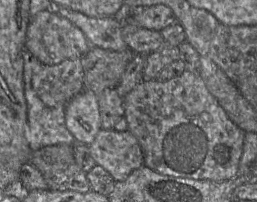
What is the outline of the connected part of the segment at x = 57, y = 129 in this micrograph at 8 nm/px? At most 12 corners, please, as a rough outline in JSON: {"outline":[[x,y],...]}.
{"outline":[[25,47],[25,138],[31,151],[75,145],[65,106],[46,106],[32,88],[42,63]]}

